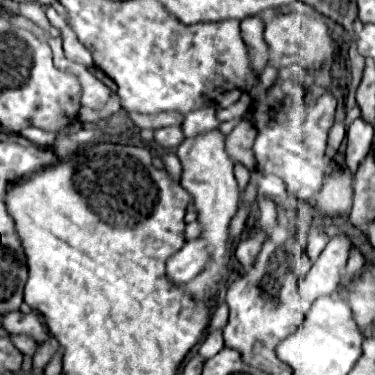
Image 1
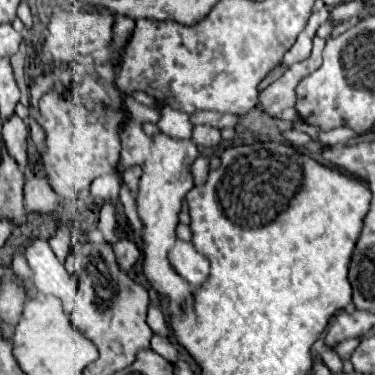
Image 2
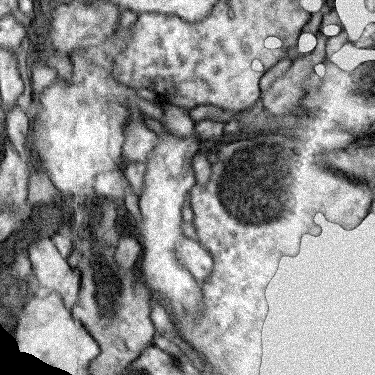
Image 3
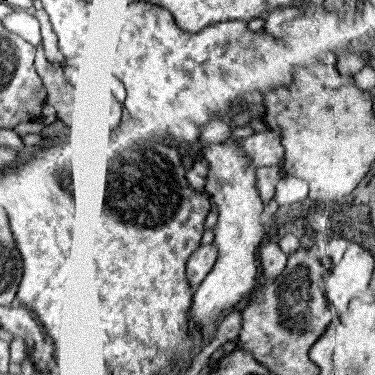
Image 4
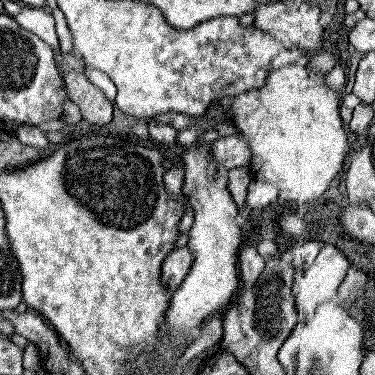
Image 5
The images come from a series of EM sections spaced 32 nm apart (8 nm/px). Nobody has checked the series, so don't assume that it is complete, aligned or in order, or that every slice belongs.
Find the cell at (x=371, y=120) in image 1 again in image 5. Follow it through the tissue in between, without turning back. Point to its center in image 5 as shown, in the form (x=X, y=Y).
(x=369, y=75)

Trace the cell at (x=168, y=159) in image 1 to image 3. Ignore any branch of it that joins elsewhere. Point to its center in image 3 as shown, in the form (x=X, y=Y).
(x=200, y=165)

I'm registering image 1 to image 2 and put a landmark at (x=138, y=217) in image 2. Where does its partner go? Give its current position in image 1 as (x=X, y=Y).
(x=236, y=217)

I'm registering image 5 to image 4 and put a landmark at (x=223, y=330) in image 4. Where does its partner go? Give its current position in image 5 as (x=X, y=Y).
(x=207, y=332)

